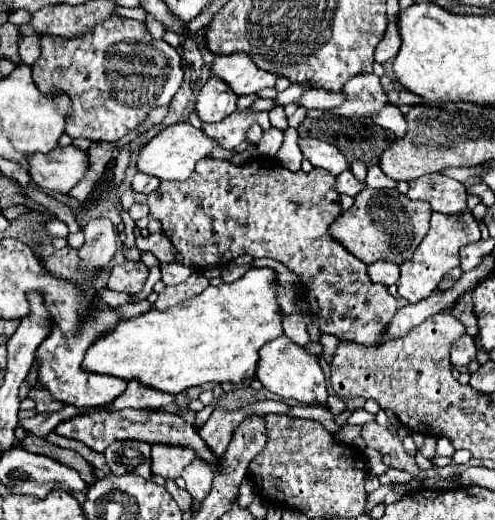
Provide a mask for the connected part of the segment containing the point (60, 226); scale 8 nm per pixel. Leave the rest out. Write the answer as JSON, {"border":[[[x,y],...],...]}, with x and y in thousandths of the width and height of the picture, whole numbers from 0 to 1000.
{"border":[[[107,419],[103,427],[95,427],[95,435],[91,435],[91,442],[95,442],[95,450],[99,454],[135,454],[139,446],[135,446],[135,435],[119,423],[119,419]]]}

